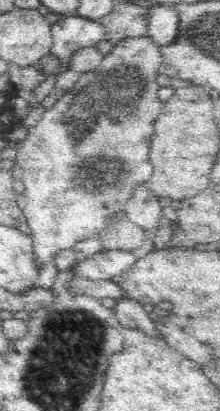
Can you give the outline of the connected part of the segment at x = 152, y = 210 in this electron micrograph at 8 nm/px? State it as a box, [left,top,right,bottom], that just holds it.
[124,184,163,231]

